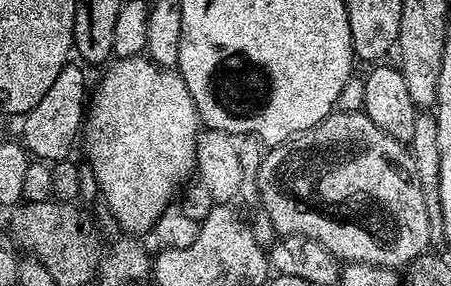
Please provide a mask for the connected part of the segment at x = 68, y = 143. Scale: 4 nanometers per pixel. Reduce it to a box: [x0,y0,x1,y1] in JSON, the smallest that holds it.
[22,64,90,164]

